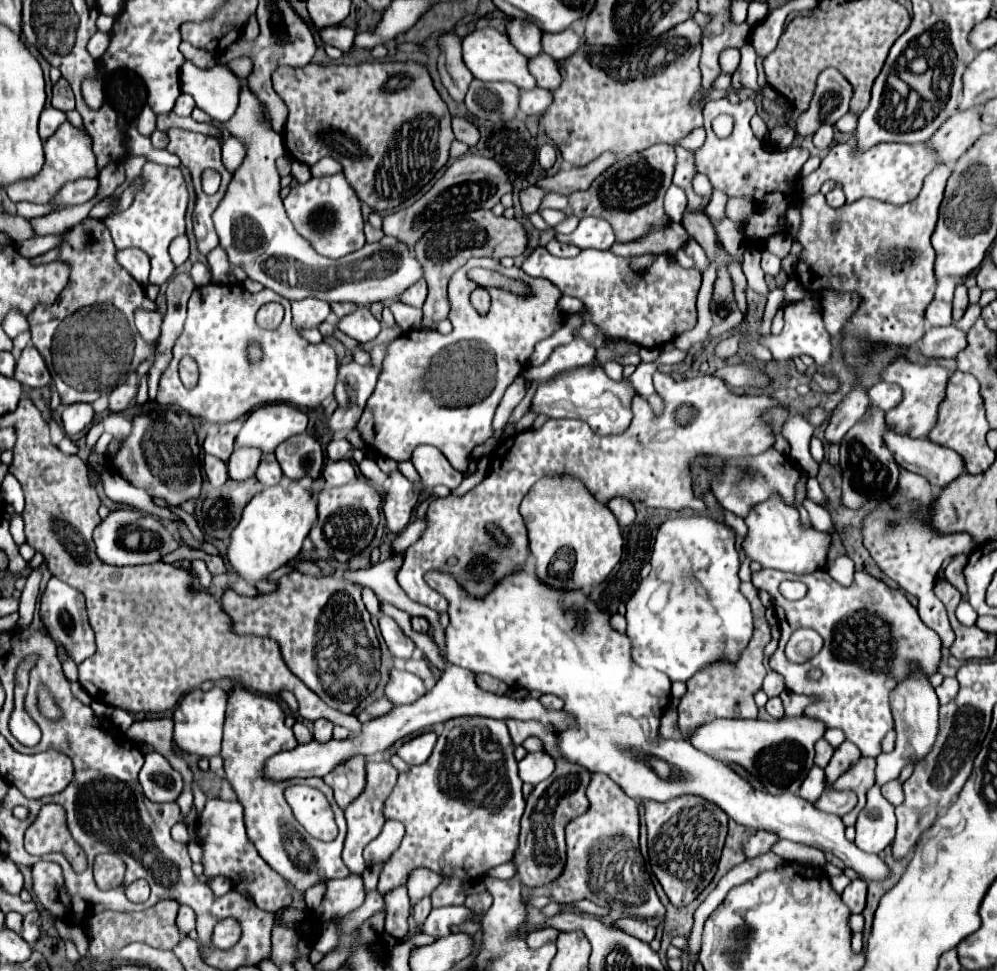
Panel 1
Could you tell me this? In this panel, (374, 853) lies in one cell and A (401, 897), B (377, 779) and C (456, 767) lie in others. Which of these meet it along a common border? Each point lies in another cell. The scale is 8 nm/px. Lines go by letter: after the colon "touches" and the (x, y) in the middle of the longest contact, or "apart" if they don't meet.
A: apart
B: touches (369, 842)
C: touches (401, 839)

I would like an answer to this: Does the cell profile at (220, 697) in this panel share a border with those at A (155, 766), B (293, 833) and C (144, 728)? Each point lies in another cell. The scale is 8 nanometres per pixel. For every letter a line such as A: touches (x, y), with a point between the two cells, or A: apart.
A: apart
B: touches (223, 724)
C: touches (172, 732)

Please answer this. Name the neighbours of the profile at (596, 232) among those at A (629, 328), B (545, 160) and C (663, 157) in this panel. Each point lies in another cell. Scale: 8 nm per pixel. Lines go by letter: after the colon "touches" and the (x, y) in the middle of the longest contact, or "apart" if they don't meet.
A: touches (596, 249)
B: apart
C: touches (605, 220)

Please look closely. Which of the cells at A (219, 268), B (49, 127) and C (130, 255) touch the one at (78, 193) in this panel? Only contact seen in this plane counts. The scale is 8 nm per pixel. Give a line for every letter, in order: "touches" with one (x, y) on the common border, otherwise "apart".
A: apart
B: apart
C: apart

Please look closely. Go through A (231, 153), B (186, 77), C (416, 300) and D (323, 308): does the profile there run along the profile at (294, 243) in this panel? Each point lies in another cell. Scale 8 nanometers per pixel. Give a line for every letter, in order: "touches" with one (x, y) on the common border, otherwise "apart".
A: touches (245, 153)
B: touches (237, 105)
C: touches (409, 286)
D: touches (312, 297)

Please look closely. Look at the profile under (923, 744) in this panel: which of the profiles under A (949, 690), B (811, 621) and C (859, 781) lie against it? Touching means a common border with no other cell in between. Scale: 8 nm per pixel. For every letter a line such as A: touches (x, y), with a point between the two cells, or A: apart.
A: touches (937, 697)
B: touches (896, 686)
C: touches (875, 770)

